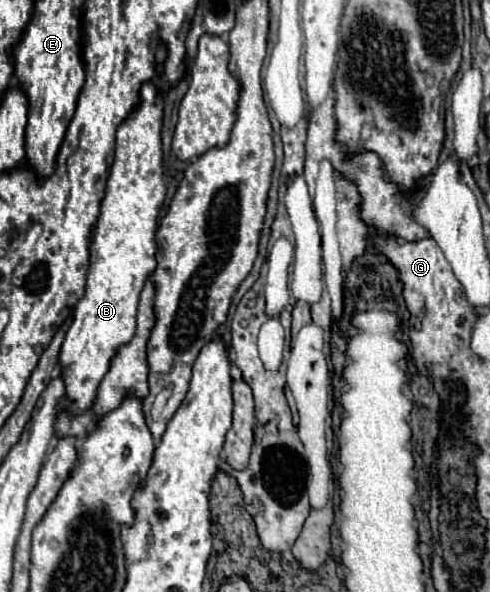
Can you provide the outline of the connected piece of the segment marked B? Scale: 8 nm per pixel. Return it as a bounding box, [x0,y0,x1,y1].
[61,81,165,413]

